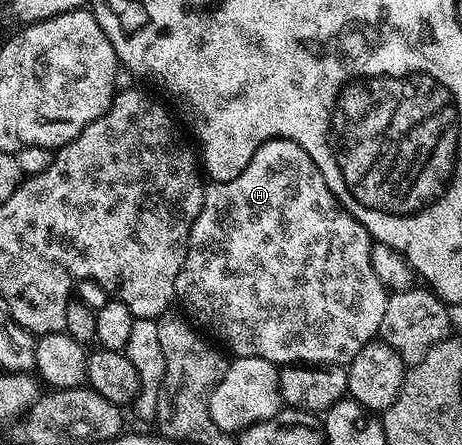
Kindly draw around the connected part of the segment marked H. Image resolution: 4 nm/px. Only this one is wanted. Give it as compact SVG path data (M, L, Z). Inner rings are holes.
M268 140L257 147L251 162L239 175L227 182L213 182L206 187L203 206L191 226L185 261L179 270L176 299L185 303L186 313L197 315L198 325L206 324L219 339L225 340L224 347L230 353L233 351L234 357L263 358L278 366L300 363L348 365L355 354L359 354L359 350L363 350L363 346L370 344L380 333L387 293L379 278L375 278L375 270L371 270L369 231L331 194L327 182L323 182L323 174L319 174L315 162L311 162L304 148L300 148L295 140Z

